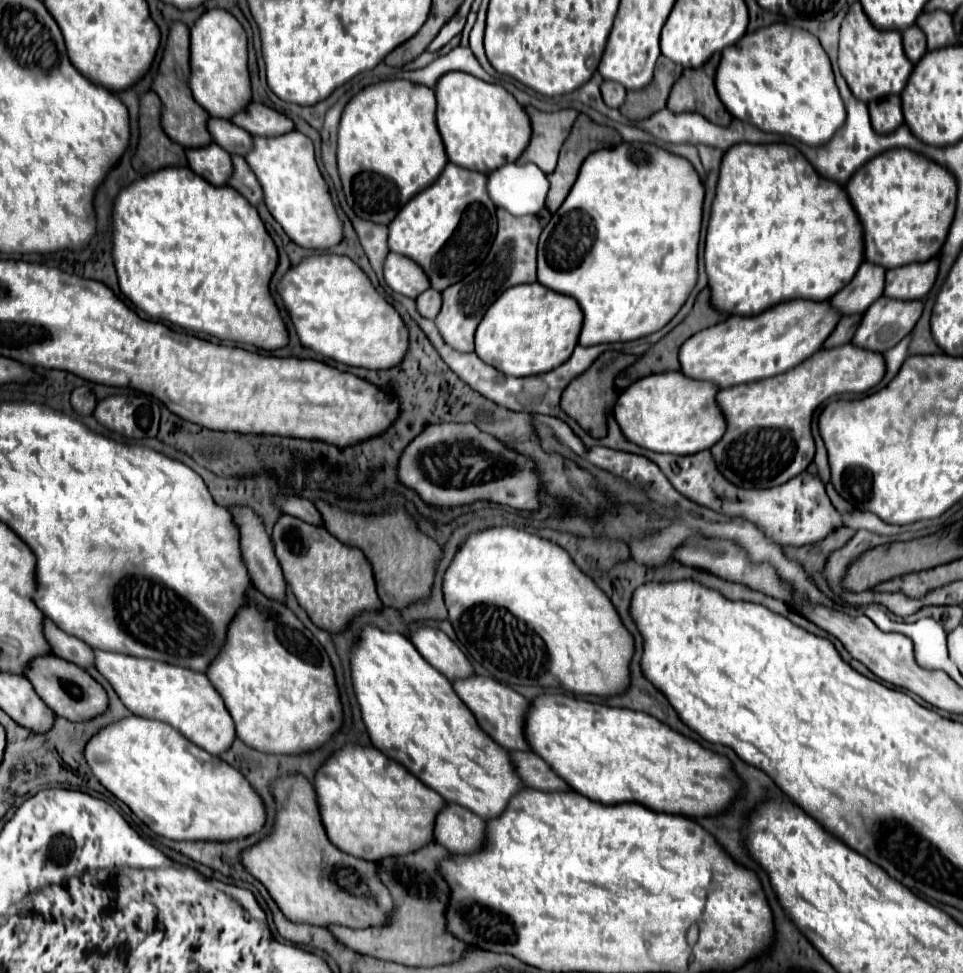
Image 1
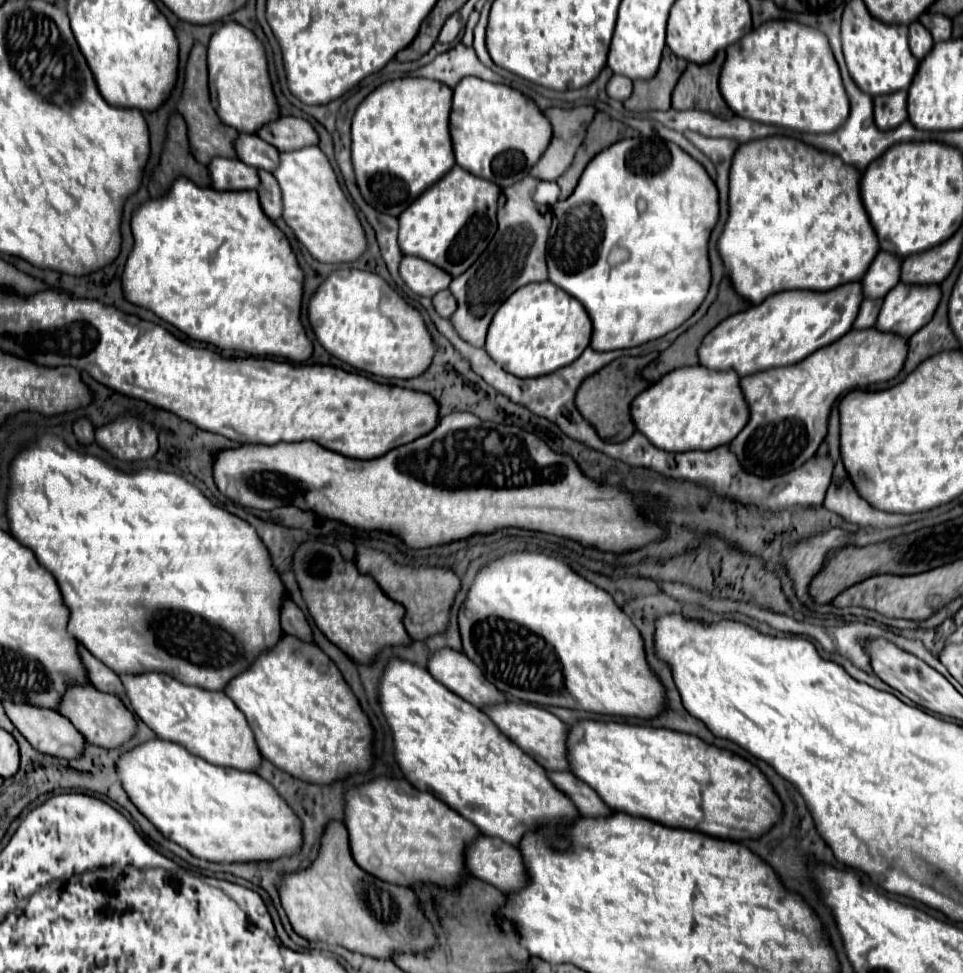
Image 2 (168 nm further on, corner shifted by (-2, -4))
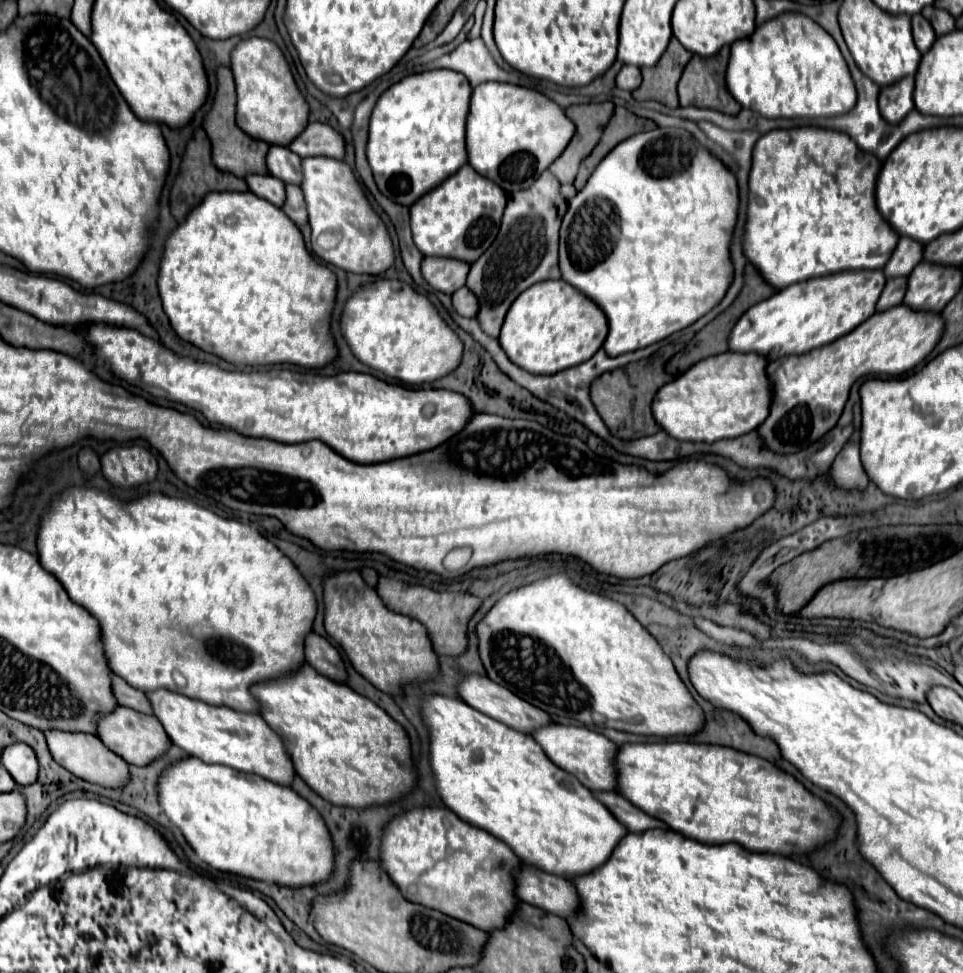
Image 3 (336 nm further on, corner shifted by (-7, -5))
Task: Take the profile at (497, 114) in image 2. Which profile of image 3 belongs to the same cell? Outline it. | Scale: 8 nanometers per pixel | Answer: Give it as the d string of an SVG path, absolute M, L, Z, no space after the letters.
M483 82L473 88L467 114L467 160L505 192L529 188L563 152L573 134L575 126L563 108L531 88L501 82Z

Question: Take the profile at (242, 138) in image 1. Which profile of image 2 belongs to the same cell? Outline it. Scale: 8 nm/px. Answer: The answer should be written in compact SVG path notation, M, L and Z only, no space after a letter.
M242 133L236 139L234 147L238 151L238 159L244 161L246 165L256 167L256 169L274 171L278 167L278 163L280 163L280 153L276 151L276 147L262 141L258 135Z

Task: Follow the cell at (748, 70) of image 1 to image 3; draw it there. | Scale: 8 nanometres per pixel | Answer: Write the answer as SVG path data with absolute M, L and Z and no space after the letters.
M797 12L779 14L763 26L757 26L751 36L731 44L727 88L743 108L759 112L765 118L833 118L851 112L857 100L855 84L833 36L811 18Z

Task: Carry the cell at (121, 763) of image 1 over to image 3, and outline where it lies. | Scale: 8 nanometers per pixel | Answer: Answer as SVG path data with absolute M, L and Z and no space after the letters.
M187 756L169 764L157 778L157 796L163 814L179 828L195 854L215 870L241 874L255 880L285 886L307 886L325 880L333 866L331 836L319 812L289 786L269 782L257 774L245 774L219 764L205 764Z

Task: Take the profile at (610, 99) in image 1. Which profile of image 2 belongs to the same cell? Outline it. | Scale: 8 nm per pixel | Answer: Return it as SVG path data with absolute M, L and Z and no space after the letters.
M612 75L612 79L608 81L608 87L606 87L608 95L612 99L618 99L618 101L624 101L630 97L632 93L632 79L624 77L624 75Z

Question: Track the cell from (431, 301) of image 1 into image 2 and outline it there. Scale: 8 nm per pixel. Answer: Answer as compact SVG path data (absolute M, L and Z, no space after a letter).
M448 289L440 291L438 295L434 295L432 301L434 301L434 307L436 307L436 311L438 311L440 317L450 317L456 311L456 307L458 307L454 295Z

